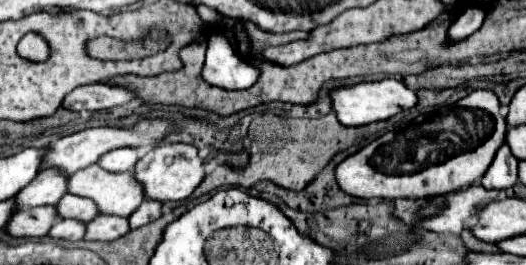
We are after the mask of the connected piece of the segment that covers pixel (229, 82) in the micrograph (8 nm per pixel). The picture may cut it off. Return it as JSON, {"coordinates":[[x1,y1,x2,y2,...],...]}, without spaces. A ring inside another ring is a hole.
{"coordinates":[[213,35,207,41,207,59,203,79,221,89,247,89,257,83,259,67,243,61,223,35]]}

